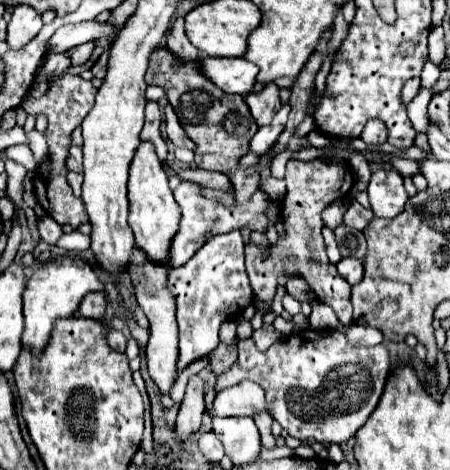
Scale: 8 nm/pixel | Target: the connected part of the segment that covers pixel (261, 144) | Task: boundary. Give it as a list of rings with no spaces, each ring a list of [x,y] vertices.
[[[282,105],[282,109],[274,115],[272,123],[258,129],[258,133],[256,133],[256,135],[252,137],[252,141],[250,141],[250,149],[248,149],[250,153],[254,153],[254,155],[264,155],[266,151],[270,151],[272,143],[278,139],[278,135],[282,133],[282,129],[284,129],[284,125],[286,125],[288,111],[290,111],[290,107],[288,107],[288,105]]]

